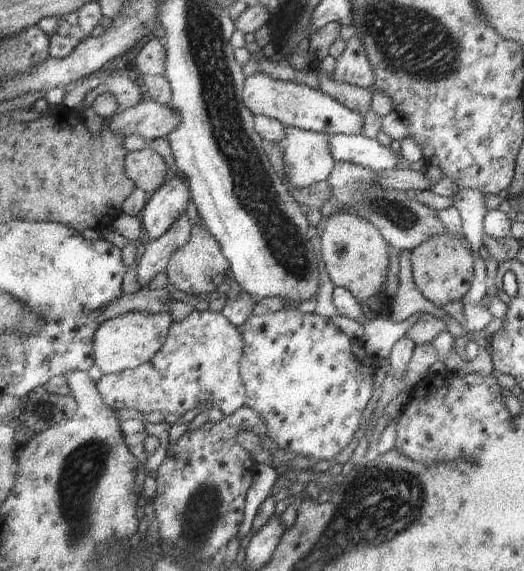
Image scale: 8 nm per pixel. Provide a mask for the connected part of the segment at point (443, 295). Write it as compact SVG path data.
M451 231L431 237L429 241L421 243L419 247L412 250L412 273L414 283L418 291L433 305L441 307L451 301L463 301L471 291L473 280L475 280L475 251L466 237L457 237Z

